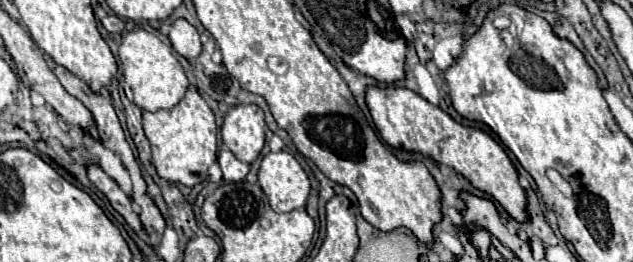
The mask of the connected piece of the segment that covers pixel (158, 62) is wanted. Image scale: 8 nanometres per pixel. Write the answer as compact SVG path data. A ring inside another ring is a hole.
M139 28L123 36L119 46L119 60L123 66L125 82L133 92L133 102L147 112L157 112L163 108L173 108L185 96L189 80L181 68L181 62L171 54L171 48L165 46L155 34Z

